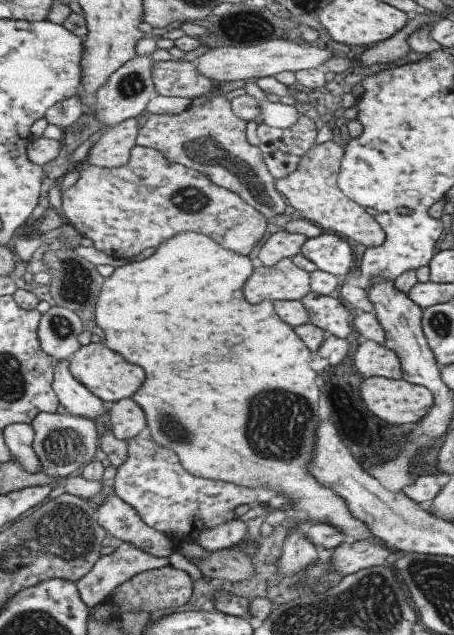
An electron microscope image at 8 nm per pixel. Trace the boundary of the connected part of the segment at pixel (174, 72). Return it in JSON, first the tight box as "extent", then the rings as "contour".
{"extent":[152,62,216,98],"contour":[[[154,62],[152,68],[154,90],[170,98],[196,98],[210,94],[216,87],[212,79],[198,73],[194,62]]]}

